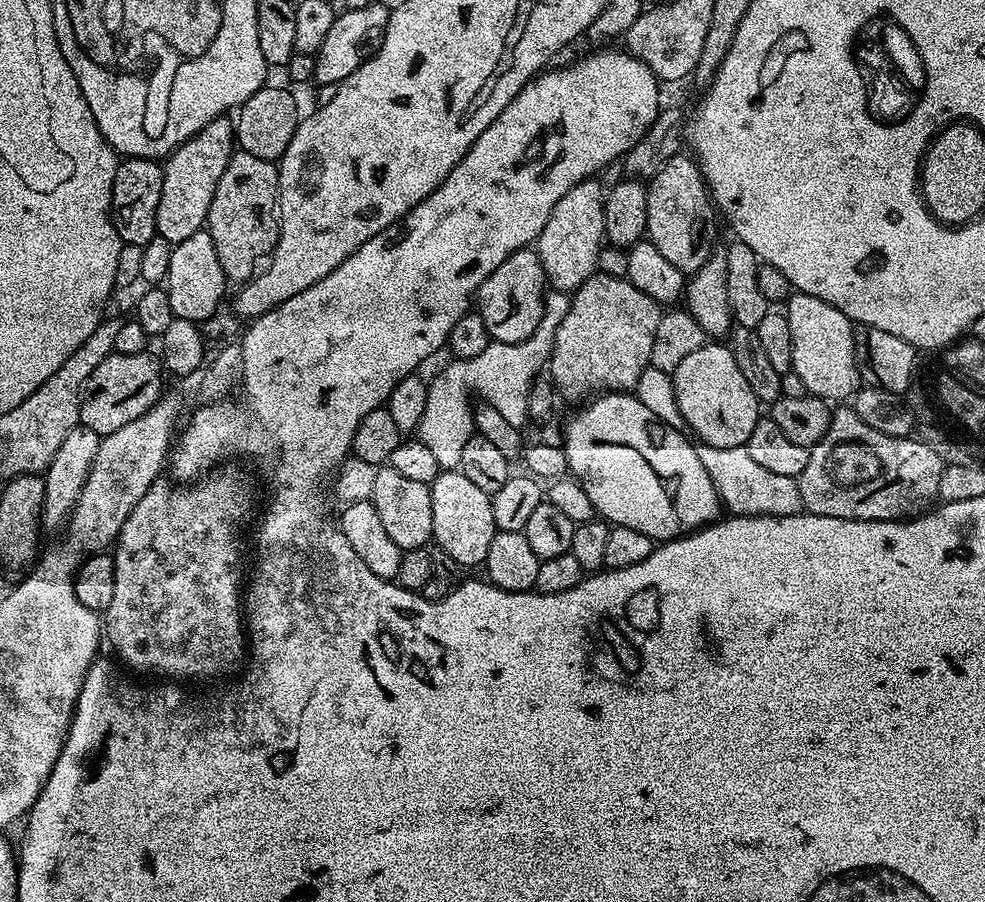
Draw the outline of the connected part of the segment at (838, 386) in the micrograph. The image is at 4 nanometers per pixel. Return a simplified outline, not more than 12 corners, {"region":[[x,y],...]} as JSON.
{"region":[[790,295],[792,371],[825,402],[855,396],[853,321]]}

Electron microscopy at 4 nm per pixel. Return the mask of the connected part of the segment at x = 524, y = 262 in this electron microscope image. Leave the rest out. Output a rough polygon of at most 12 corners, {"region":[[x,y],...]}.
{"region":[[535,250],[510,254],[478,290],[497,344],[530,338],[544,317]]}

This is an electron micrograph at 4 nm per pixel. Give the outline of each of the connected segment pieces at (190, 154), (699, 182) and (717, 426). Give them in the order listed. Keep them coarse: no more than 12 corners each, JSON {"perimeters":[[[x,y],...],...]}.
{"perimeters":[[[222,115],[163,161],[157,236],[207,225],[233,151]],[[684,154],[647,181],[646,236],[680,272],[713,252],[718,212]],[[704,343],[670,373],[699,443],[743,448],[762,405],[731,347]]]}

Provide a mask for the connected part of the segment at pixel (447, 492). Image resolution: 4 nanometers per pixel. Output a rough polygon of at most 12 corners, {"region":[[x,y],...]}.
{"region":[[459,470],[430,487],[432,540],[483,565],[498,531],[491,495]]}

